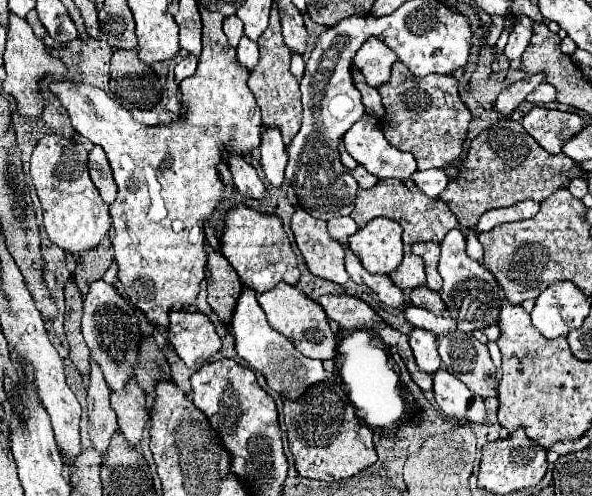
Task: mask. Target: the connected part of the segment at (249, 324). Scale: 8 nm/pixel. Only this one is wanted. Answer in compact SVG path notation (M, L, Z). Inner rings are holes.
M244 287L238 301L236 301L236 307L232 311L232 319L230 319L230 331L234 335L234 349L236 353L248 361L248 365L252 369L258 369L268 385L280 393L282 397L286 399L298 399L310 385L318 383L318 381L324 381L326 379L326 371L322 367L322 361L318 359L308 359L304 357L294 345L290 339L282 337L278 331L270 329L268 321L266 321L266 315L262 313L262 307L258 305L256 301L256 293L250 289L250 287Z

